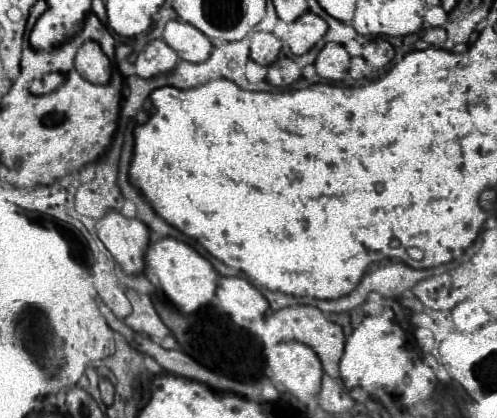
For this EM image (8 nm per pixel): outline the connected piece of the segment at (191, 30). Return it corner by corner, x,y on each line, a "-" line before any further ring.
170,20
164,28
164,42
178,52
178,56
186,62
206,62
212,54
212,42
208,36
204,36
198,28
180,22

